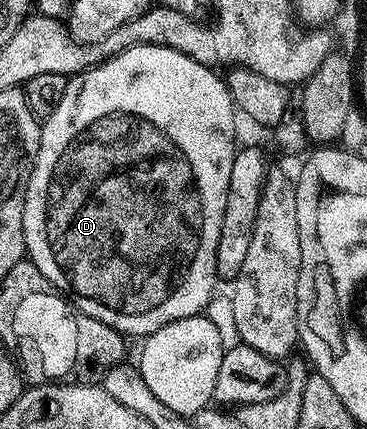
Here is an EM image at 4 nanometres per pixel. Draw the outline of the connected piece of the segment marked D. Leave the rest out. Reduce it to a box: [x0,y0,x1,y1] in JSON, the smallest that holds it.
[24,46,236,336]

